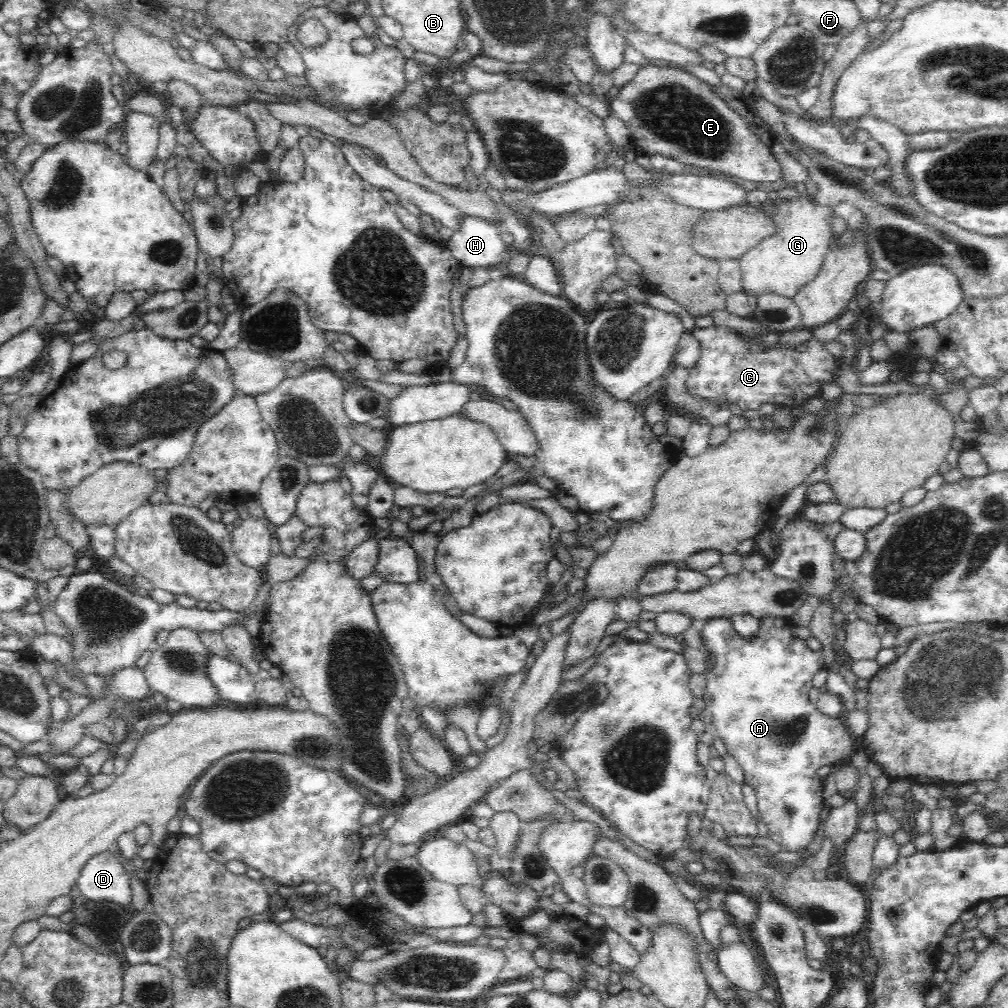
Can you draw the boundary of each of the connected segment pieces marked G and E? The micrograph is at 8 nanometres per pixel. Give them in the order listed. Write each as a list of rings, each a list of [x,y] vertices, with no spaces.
[[[802,196],[788,199],[780,205],[777,214],[772,217],[779,231],[739,258],[740,291],[746,296],[758,298],[761,294],[772,293],[793,299],[818,274],[822,258],[834,239],[828,225],[828,216],[833,212],[829,206],[812,203],[813,198]]]
[[[661,63],[642,67],[628,84],[621,87],[608,108],[612,115],[626,123],[630,132],[628,143],[638,154],[661,154],[682,164],[708,168],[714,175],[725,178],[736,176],[750,182],[774,182],[783,176],[780,163],[769,146],[754,133],[748,117],[739,110],[736,112],[713,84],[696,78],[682,67]]]

